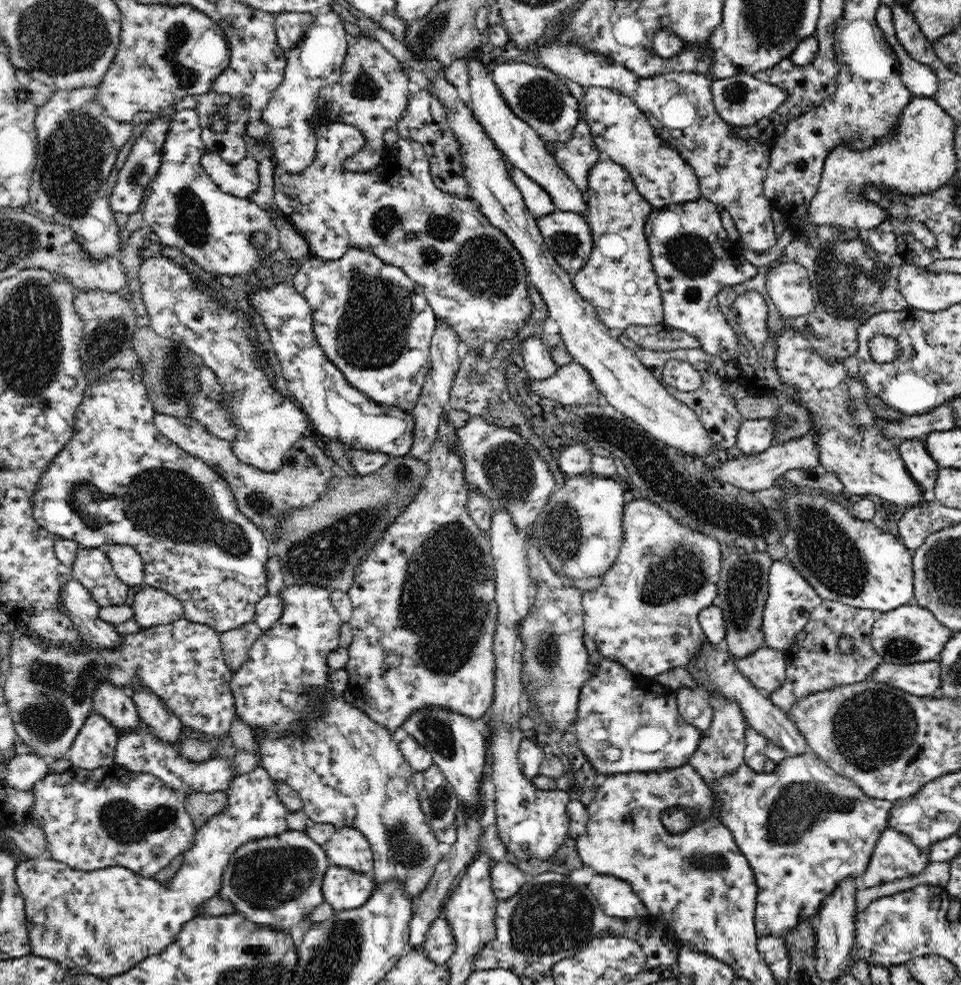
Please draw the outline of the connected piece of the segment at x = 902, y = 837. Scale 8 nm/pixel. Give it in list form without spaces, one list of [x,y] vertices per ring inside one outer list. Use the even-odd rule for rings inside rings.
[[[888,825],[878,839],[859,883],[862,888],[869,889],[904,877],[916,877],[931,864],[926,852],[917,848],[910,837]]]

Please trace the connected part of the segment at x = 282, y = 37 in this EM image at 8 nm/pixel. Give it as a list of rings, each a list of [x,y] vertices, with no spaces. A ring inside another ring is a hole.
[[[280,13],[275,15],[276,39],[285,52],[294,48],[305,36],[312,22],[311,13]]]

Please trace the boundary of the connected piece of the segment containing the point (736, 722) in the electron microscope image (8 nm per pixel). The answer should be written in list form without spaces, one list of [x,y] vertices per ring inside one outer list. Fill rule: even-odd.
[[[702,689],[702,695],[710,701],[713,708],[713,719],[708,731],[701,737],[698,749],[691,755],[689,764],[692,765],[706,784],[732,774],[738,766],[744,764],[744,750],[746,748],[746,730],[750,724],[746,723],[745,712],[741,710],[740,702],[737,699],[725,698],[720,691]]]

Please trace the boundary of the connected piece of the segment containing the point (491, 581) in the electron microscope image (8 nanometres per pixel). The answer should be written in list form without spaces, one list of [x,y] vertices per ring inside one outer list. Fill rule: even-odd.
[[[448,406],[440,416],[437,439],[427,454],[428,463],[427,475],[423,478],[421,488],[413,501],[407,505],[404,512],[385,530],[383,537],[373,546],[372,552],[362,560],[356,568],[356,577],[352,586],[347,590],[353,606],[352,616],[349,620],[353,639],[348,646],[349,659],[345,666],[349,674],[349,690],[354,697],[351,703],[366,714],[372,722],[384,726],[386,731],[394,734],[406,718],[412,716],[414,710],[426,707],[438,707],[454,711],[481,723],[489,714],[490,705],[493,703],[493,692],[495,685],[495,656],[493,653],[493,638],[497,632],[497,604],[495,601],[495,572],[492,568],[493,558],[491,555],[490,540],[480,533],[478,525],[473,522],[467,508],[467,486],[464,482],[464,465],[462,453],[460,452],[457,430],[452,422],[449,422],[447,414]]]

